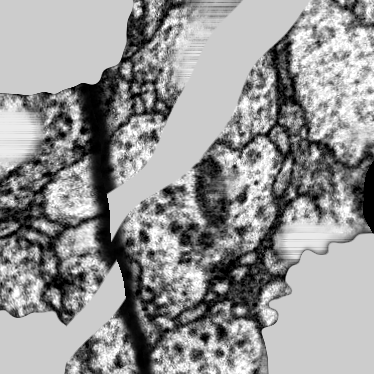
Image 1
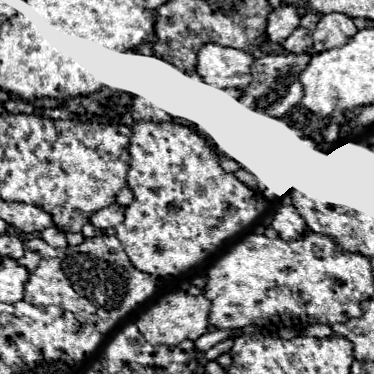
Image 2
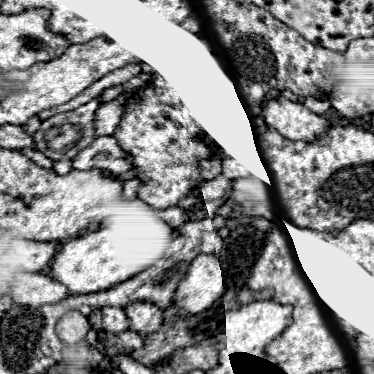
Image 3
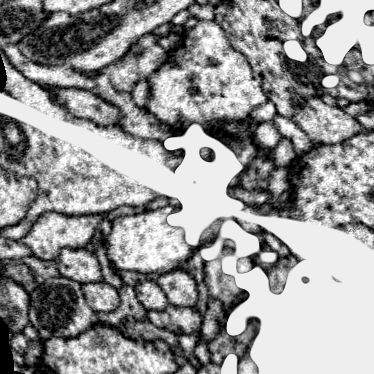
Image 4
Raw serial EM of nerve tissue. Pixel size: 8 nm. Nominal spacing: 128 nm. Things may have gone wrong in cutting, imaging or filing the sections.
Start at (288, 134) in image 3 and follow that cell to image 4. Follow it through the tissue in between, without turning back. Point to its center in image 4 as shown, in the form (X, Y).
(324, 124)

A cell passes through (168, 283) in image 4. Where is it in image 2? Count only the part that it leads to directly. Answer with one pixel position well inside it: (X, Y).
(284, 22)

